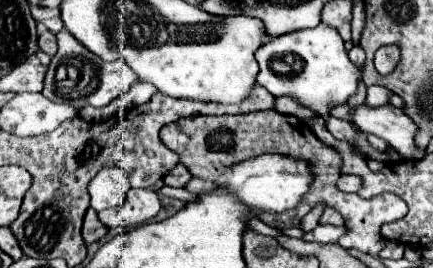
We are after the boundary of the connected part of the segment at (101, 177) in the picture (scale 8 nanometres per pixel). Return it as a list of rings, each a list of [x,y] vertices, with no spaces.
[[[104,166],[88,184],[90,208],[96,212],[104,208],[118,208],[124,204],[128,190],[128,174],[120,166]]]

